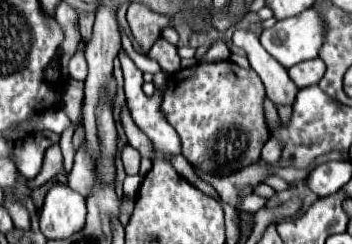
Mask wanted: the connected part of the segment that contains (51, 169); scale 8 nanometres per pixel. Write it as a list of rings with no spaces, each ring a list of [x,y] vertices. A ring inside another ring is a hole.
[[[54,143],[46,149],[46,155],[44,155],[44,165],[42,165],[42,171],[36,179],[30,181],[30,187],[36,189],[40,185],[44,185],[46,181],[50,181],[54,175],[58,175],[60,171],[64,169],[64,161],[62,161],[62,151],[60,151],[60,145]]]

